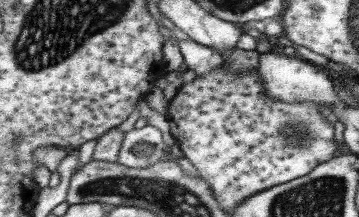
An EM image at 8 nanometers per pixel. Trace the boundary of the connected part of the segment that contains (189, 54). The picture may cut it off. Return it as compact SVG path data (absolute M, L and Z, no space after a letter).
M190 38L179 40L178 45L180 45L184 55L186 69L193 70L196 77L210 74L215 68L221 66L226 59L226 54L223 54L223 52L198 44L198 42Z

